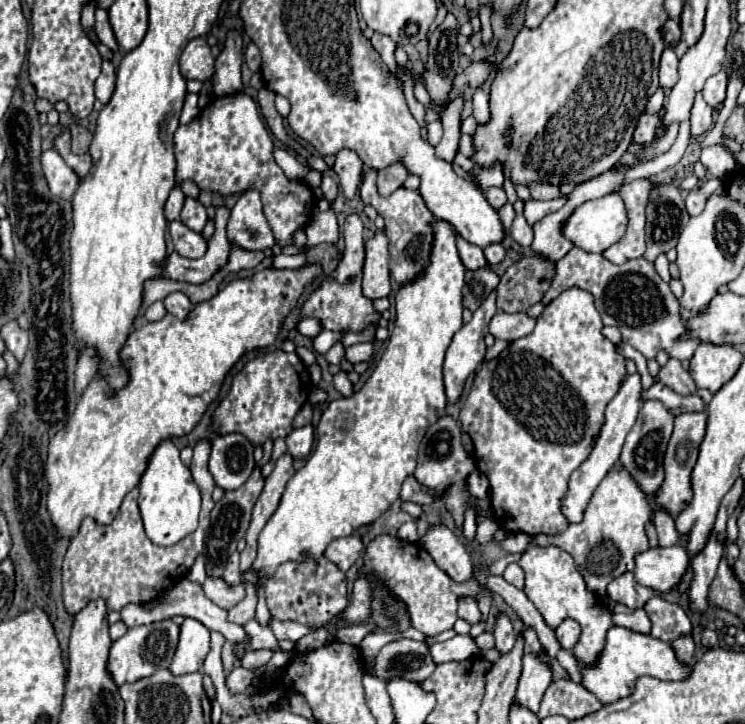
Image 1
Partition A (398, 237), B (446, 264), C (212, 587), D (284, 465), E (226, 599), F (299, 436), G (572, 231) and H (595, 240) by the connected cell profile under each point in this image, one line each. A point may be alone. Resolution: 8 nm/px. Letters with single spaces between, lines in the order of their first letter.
A
B
C E
D
F
G H

